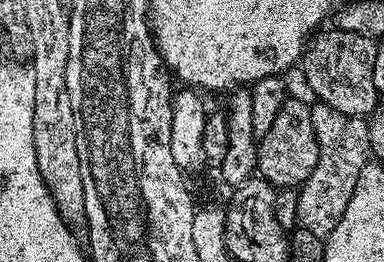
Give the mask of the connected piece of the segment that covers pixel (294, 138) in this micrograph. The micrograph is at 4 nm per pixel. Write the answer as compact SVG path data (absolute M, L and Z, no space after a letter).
M286 101L275 116L271 128L264 131L265 138L256 143L257 169L275 188L297 188L315 172L319 160L319 144L315 140L315 128L311 128L311 108L297 101Z

